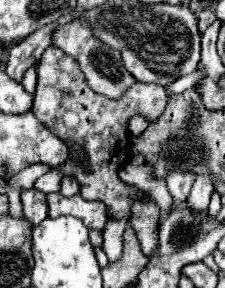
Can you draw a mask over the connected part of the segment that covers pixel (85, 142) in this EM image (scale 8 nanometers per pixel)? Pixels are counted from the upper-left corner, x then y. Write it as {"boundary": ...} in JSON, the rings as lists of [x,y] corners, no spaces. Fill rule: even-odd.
{"boundary":[[[49,46],[39,64],[37,64],[37,90],[33,94],[33,108],[31,112],[37,116],[41,124],[45,124],[57,138],[61,138],[69,148],[79,146],[85,154],[85,166],[77,162],[75,156],[69,156],[57,170],[61,174],[75,178],[79,182],[79,194],[87,200],[101,200],[107,206],[107,226],[103,230],[103,250],[109,262],[117,262],[123,256],[123,232],[131,218],[131,204],[137,200],[137,186],[127,184],[119,178],[119,166],[129,160],[129,134],[127,124],[133,116],[143,116],[147,122],[155,122],[165,106],[167,94],[163,86],[157,84],[141,84],[133,86],[125,98],[113,102],[101,94],[93,94],[85,82],[85,74],[73,58],[61,54],[61,50]],[[77,118],[77,124],[75,124]]]}

